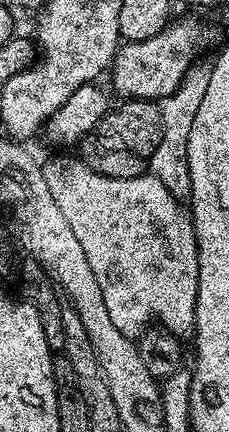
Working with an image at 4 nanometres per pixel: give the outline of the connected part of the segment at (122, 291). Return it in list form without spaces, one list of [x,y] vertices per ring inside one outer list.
[[[71,156],[44,159],[45,182],[61,215],[69,221],[77,242],[81,242],[85,258],[89,258],[89,267],[93,269],[93,278],[97,278],[97,286],[101,286],[101,298],[105,298],[105,310],[109,310],[113,326],[117,326],[121,334],[138,338],[154,322],[167,328],[174,336],[190,337],[195,331],[199,289],[199,251],[190,211],[176,196],[169,194],[169,190],[165,190],[165,182],[156,176],[144,174],[137,178],[105,178],[82,160]]]

